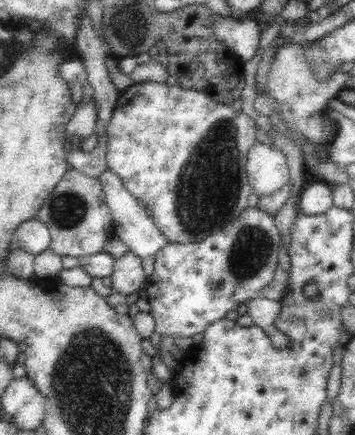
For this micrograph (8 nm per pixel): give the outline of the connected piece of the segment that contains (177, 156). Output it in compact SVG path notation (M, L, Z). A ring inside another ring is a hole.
M144 81L133 83L120 91L114 112L107 127L107 167L110 171L118 174L122 179L125 190L132 194L132 197L143 200L145 207L152 211L152 221L158 231L168 239L168 244L163 246L154 260L154 274L148 277L145 292L150 303L150 313L155 321L155 331L161 337L169 336L174 338L197 339L220 318L224 318L230 310L234 310L244 304L246 300L259 296L262 289L273 280L278 267L278 256L281 246L281 235L275 226L274 214L266 213L256 206L250 206L248 197L253 192L248 180L246 160L250 148L256 144L256 122L243 111L236 111L230 107L229 102L219 102L212 98L205 91L185 89L179 84L169 86L166 83Z

